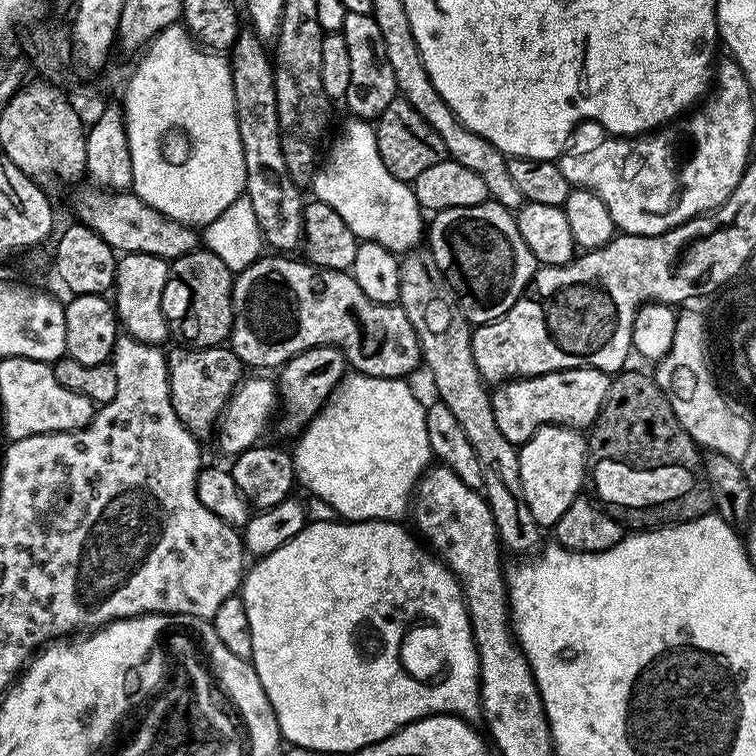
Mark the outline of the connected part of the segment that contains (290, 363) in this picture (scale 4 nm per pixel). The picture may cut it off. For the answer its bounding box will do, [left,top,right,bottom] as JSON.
[276,346,346,437]

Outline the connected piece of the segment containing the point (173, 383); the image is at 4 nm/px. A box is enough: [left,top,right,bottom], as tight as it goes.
[167,346,242,436]

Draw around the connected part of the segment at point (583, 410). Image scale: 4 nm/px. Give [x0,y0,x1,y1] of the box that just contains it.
[491,368,610,444]

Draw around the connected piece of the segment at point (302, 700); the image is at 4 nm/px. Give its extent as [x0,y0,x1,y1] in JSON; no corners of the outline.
[242,519,481,754]

